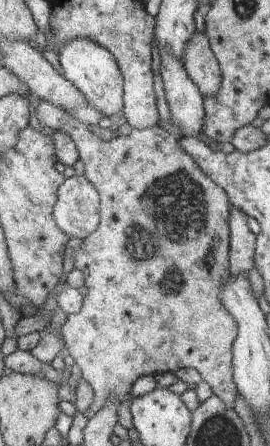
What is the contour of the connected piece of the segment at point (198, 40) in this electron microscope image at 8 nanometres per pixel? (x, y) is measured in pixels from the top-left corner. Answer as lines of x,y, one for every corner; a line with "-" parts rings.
194,31
192,39
186,45
183,64
190,79
198,85
203,97
214,97
214,93
218,93
222,72
211,49
207,33

